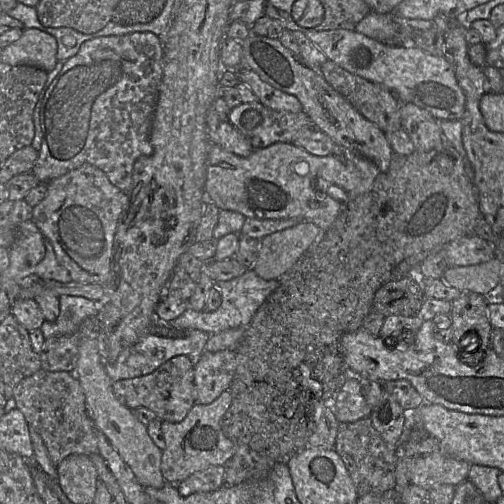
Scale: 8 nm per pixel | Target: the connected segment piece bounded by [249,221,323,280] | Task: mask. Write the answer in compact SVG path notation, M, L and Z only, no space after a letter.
M312 222L299 224L260 239L258 257L252 269L264 280L278 279L286 274L305 251L322 235Z

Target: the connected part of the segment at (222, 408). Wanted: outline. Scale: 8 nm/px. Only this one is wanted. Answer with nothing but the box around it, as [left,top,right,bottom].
[161,391,236,484]

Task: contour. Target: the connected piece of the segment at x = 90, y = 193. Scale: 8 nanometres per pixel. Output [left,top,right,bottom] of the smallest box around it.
[32,164,129,285]

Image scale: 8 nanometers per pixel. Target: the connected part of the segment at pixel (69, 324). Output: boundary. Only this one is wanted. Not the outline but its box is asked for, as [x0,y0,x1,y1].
[40,295,100,338]

